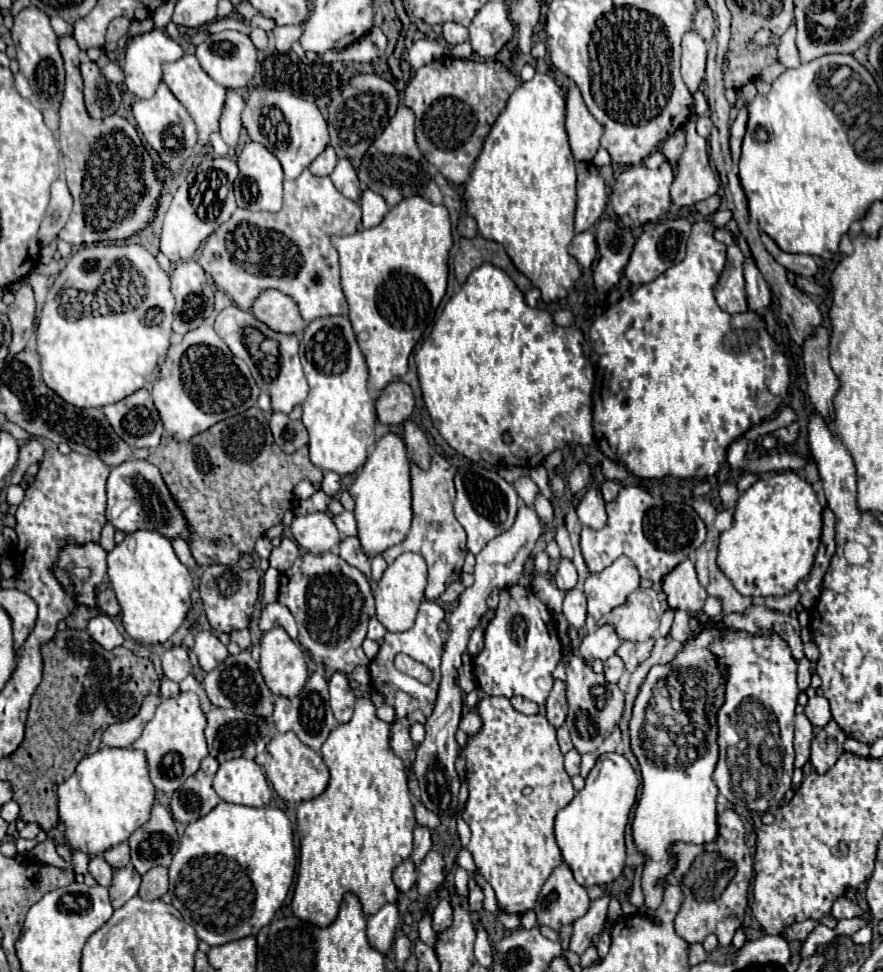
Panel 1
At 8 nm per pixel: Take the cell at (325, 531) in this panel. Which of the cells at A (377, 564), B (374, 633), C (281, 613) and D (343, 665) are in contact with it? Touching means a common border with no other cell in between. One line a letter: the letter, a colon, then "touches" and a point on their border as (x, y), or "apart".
A: apart
B: apart
C: apart
D: touches (319, 555)

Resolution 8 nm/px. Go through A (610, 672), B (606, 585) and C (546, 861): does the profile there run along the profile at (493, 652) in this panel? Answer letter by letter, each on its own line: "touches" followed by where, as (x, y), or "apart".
A: apart
B: apart
C: touches (497, 696)

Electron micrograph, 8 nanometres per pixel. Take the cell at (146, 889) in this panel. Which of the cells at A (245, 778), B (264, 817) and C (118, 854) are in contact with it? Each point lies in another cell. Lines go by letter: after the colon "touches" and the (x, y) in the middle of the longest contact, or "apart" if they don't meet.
A: apart
B: touches (168, 879)
C: apart

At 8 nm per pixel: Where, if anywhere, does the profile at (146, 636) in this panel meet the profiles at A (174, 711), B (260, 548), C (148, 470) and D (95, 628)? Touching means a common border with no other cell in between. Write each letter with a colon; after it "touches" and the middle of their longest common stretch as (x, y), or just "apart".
A: apart
B: apart
C: touches (150, 530)
D: touches (124, 633)

